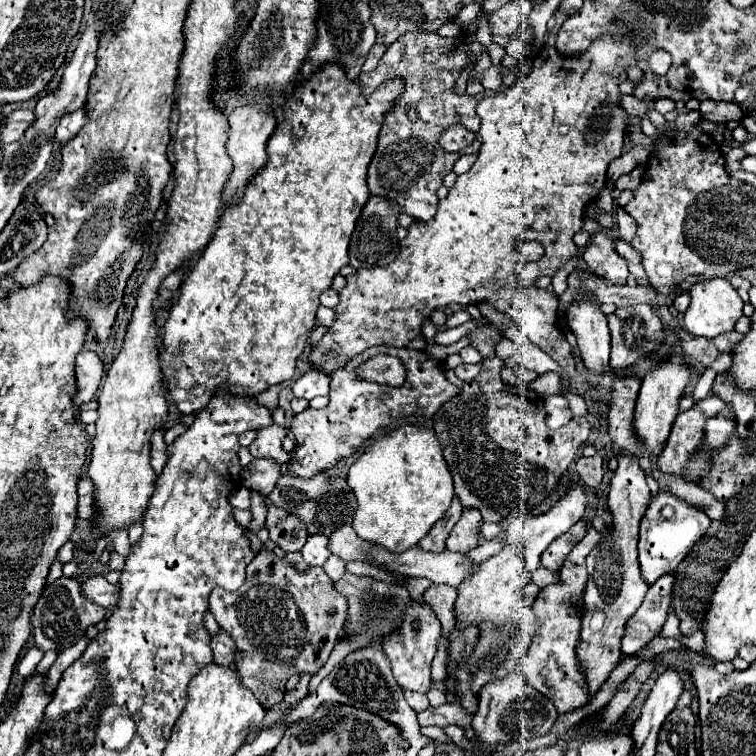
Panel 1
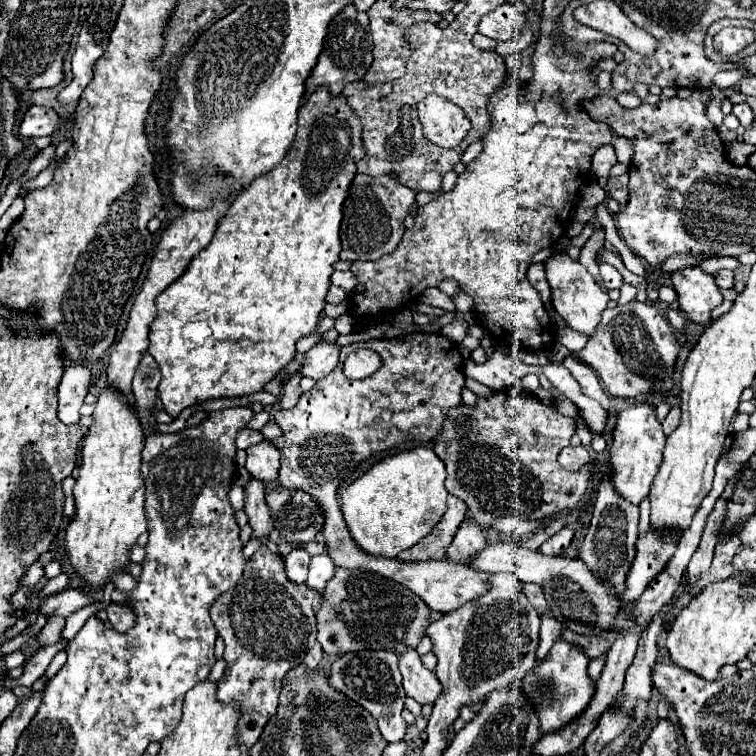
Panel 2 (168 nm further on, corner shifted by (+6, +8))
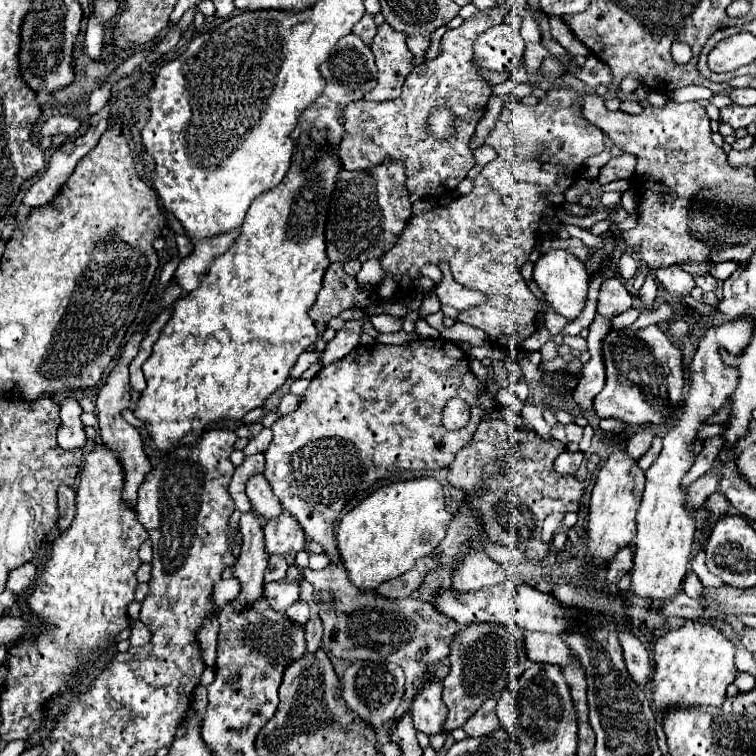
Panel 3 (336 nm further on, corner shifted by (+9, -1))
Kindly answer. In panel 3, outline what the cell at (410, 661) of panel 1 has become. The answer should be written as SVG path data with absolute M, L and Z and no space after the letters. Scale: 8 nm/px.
M426 680L422 688L418 688L410 708L412 708L412 722L416 730L424 734L442 732L442 722L448 712L442 702L442 682Z

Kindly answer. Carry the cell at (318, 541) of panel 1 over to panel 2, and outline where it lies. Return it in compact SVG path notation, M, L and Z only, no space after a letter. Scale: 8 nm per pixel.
M293 549L285 557L285 573L287 573L287 579L291 579L295 583L305 583L307 581L309 559L311 559L311 555L305 549Z

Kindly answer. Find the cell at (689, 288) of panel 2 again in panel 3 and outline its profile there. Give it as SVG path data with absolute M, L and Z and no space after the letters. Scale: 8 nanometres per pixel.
M668 266L660 268L656 272L656 280L662 284L662 288L668 292L670 298L674 300L684 300L690 296L692 288L696 288L696 282L690 274L680 270L678 266Z

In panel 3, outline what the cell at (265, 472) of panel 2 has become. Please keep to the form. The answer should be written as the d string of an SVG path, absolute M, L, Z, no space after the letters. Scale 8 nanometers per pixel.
M252 474L250 480L246 482L246 494L252 502L254 512L258 512L264 518L272 518L278 516L282 512L280 502L276 500L268 480L264 478L264 474Z

